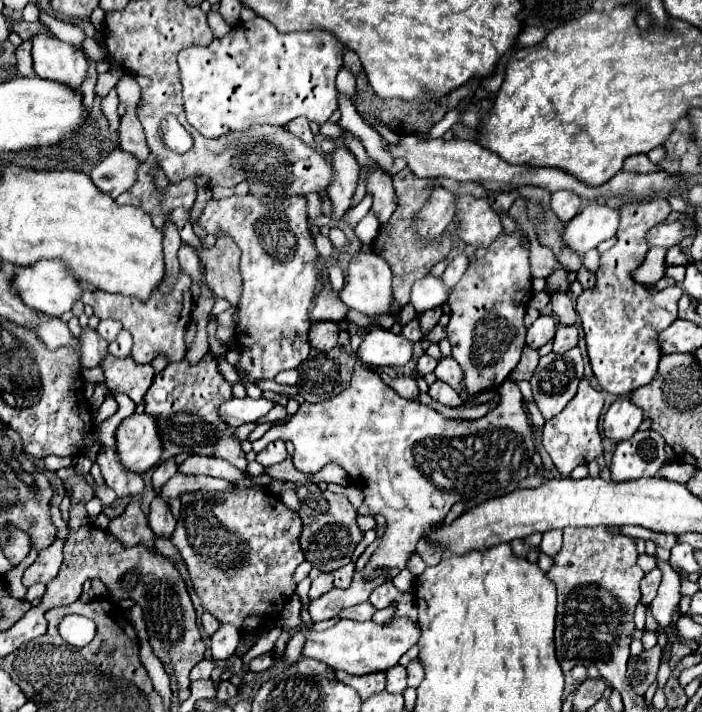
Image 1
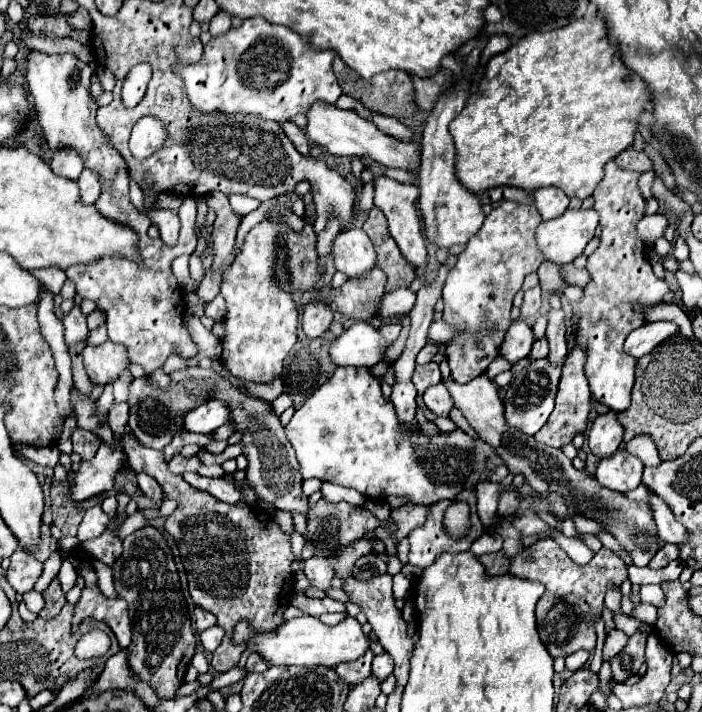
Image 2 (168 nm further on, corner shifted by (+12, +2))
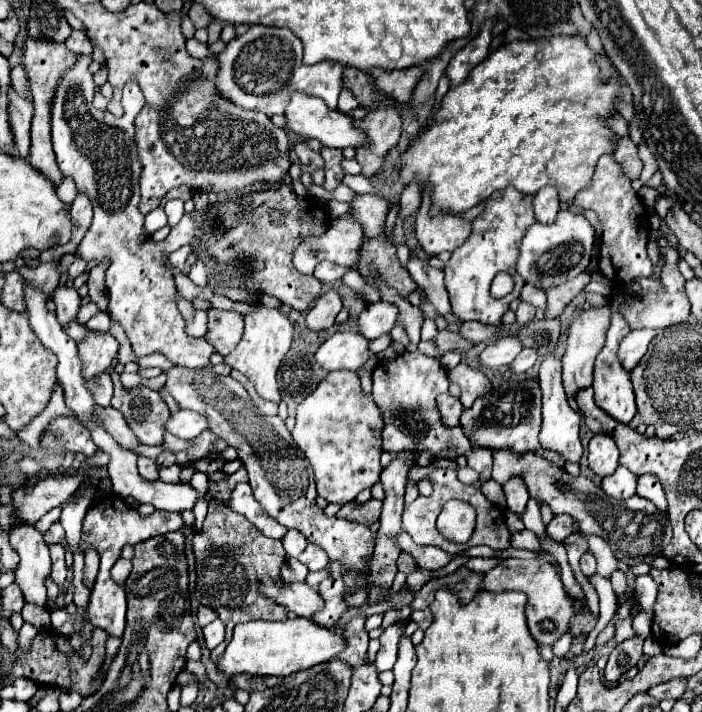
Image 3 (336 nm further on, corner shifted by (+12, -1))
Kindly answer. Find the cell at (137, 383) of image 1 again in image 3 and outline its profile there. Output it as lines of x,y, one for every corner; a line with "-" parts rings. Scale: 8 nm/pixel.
92,332
84,336
84,342
78,342
78,356
82,362
84,378
94,378
102,372
108,372
112,366
112,358
118,352
118,342
112,334

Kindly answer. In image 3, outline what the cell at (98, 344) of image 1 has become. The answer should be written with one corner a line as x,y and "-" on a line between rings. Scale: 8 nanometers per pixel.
58,286
52,292
52,300
56,304
56,316
58,316
58,322
62,326
66,326
68,322
72,322
76,318
78,308
80,308
80,296
78,296
76,288
72,288
72,286

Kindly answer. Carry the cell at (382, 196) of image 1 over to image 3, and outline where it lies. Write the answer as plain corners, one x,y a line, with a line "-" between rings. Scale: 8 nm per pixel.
414,256
408,262
408,272
418,282
418,286
424,288
426,298
436,306
436,310
442,316
448,316
452,312
452,308
450,308
446,286
444,286
444,272
432,270
424,260
418,260

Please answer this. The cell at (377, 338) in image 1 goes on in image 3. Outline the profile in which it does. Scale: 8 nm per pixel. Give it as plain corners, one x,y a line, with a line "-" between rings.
336,332
316,350
316,362
326,372
358,370
370,356
368,340
360,338
358,332

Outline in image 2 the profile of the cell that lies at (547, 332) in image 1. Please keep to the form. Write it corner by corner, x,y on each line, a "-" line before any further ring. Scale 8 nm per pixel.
518,319
510,325
510,329
504,337
504,343
500,347
500,355
506,357
508,361
516,363
516,361
528,357
528,353
532,349
532,343
534,343
532,327
524,319

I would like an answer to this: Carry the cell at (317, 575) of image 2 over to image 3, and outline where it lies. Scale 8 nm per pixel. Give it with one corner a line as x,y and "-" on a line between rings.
308,542
306,550
298,556
298,560
302,564
308,566
308,570
324,570
324,566
328,566
328,554
324,554
324,550
320,546
316,546
314,542

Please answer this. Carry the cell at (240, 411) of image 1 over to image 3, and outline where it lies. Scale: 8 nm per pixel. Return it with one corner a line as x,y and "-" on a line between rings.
178,410
176,414
172,414
164,426
166,432
182,438
182,440
192,440
196,438
204,428
208,426
206,418
198,412
192,410

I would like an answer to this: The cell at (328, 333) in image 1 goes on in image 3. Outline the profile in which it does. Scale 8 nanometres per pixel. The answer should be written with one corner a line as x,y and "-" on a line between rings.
336,290
324,292
306,314
308,328
310,330
326,330
326,328
330,328
334,324
334,320
336,320
336,314
340,312
338,306
342,306
342,300
340,300
338,292

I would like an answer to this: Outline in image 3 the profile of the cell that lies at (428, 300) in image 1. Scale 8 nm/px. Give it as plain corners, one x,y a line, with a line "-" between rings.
376,302
366,306
366,310
358,316
358,332
364,338
376,340
382,334
388,334
398,318
398,310
394,304

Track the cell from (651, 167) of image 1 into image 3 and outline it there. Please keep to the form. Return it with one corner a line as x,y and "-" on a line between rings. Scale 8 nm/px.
630,136
614,138
614,152
612,152
612,156
616,158
616,162
620,162
620,166
624,168
624,172
632,180
640,176
640,172
642,172
642,160
638,158
638,148
630,140

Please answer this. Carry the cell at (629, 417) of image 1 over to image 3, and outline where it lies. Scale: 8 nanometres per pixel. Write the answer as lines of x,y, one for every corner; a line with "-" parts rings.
596,434
588,444
588,464
590,470
604,478
612,474
618,466
618,448
608,434

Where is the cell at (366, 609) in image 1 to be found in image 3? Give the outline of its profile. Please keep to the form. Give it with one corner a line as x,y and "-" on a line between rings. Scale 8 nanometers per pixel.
264,576
264,578
260,578
258,590
264,592
266,598
282,604
284,608
288,608
288,610
292,610
292,612
296,612
298,616
304,616
304,618
312,618
312,614
318,612
324,606
318,592
314,588
310,588
308,584
278,586
272,578

